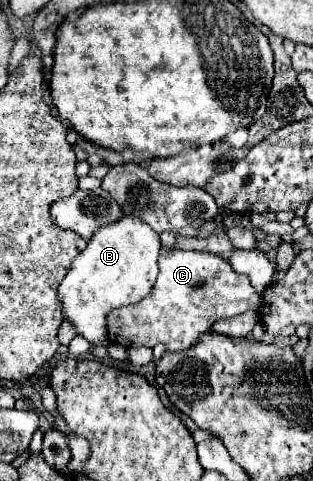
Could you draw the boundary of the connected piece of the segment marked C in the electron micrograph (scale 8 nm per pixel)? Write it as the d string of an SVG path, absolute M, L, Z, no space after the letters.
M161 250L159 276L151 294L107 316L109 342L123 348L153 348L155 344L165 344L169 352L189 350L201 334L211 330L213 322L239 316L261 303L262 295L251 286L249 278L233 272L227 260L209 252Z

